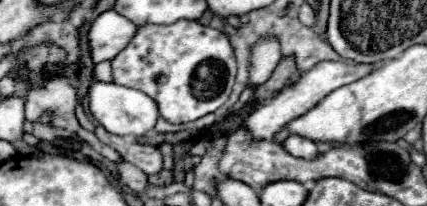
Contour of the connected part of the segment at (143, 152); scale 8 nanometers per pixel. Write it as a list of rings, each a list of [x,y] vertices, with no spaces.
[[[97,125],[95,129],[99,141],[103,141],[105,145],[117,149],[125,161],[137,165],[139,169],[143,169],[147,175],[156,174],[161,171],[161,165],[163,165],[163,155],[159,151],[159,147],[153,147],[153,145],[143,145],[135,139],[129,139],[129,137],[119,137],[119,135],[113,135],[109,133],[105,127]]]

